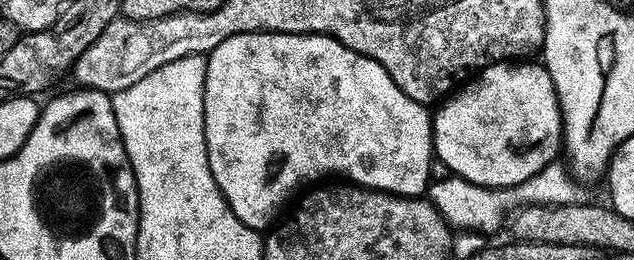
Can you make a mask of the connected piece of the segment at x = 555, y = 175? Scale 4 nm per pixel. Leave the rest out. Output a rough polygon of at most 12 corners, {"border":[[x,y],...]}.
{"border":[[564,163],[505,188],[461,176],[430,183],[450,229],[497,232],[519,208],[578,203]]}

